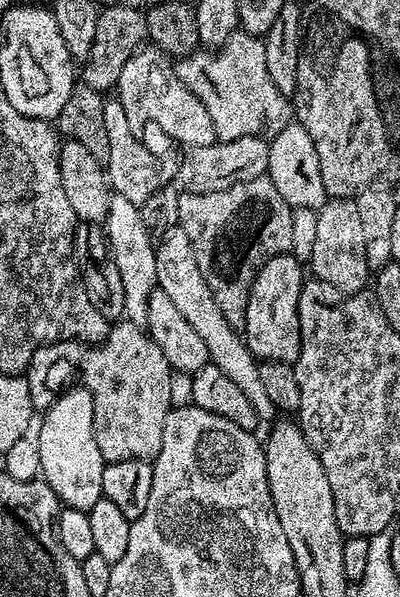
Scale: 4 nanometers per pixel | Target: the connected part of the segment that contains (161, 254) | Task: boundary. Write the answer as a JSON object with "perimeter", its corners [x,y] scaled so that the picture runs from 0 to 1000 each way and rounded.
{"perimeter":[[[448,377],[435,379],[423,390],[395,400],[388,427],[395,484],[408,486],[413,496],[433,501],[433,509],[443,509],[453,529],[463,529],[463,536],[473,536],[473,544],[493,554],[493,563],[513,570],[525,611],[553,616],[553,623],[563,623],[563,630],[573,630],[583,643],[593,643],[593,650],[613,657],[623,677],[633,677],[650,704],[678,698],[685,702],[693,688],[673,663],[663,663],[663,648],[653,645],[648,628],[648,606],[618,581],[600,554],[585,553],[573,536],[553,529],[553,516],[543,516],[543,503],[533,503],[533,489],[523,489],[523,476],[513,476],[513,462],[503,462],[503,449],[493,449],[493,429],[483,429],[483,409],[473,409],[473,395],[463,395]]]}

